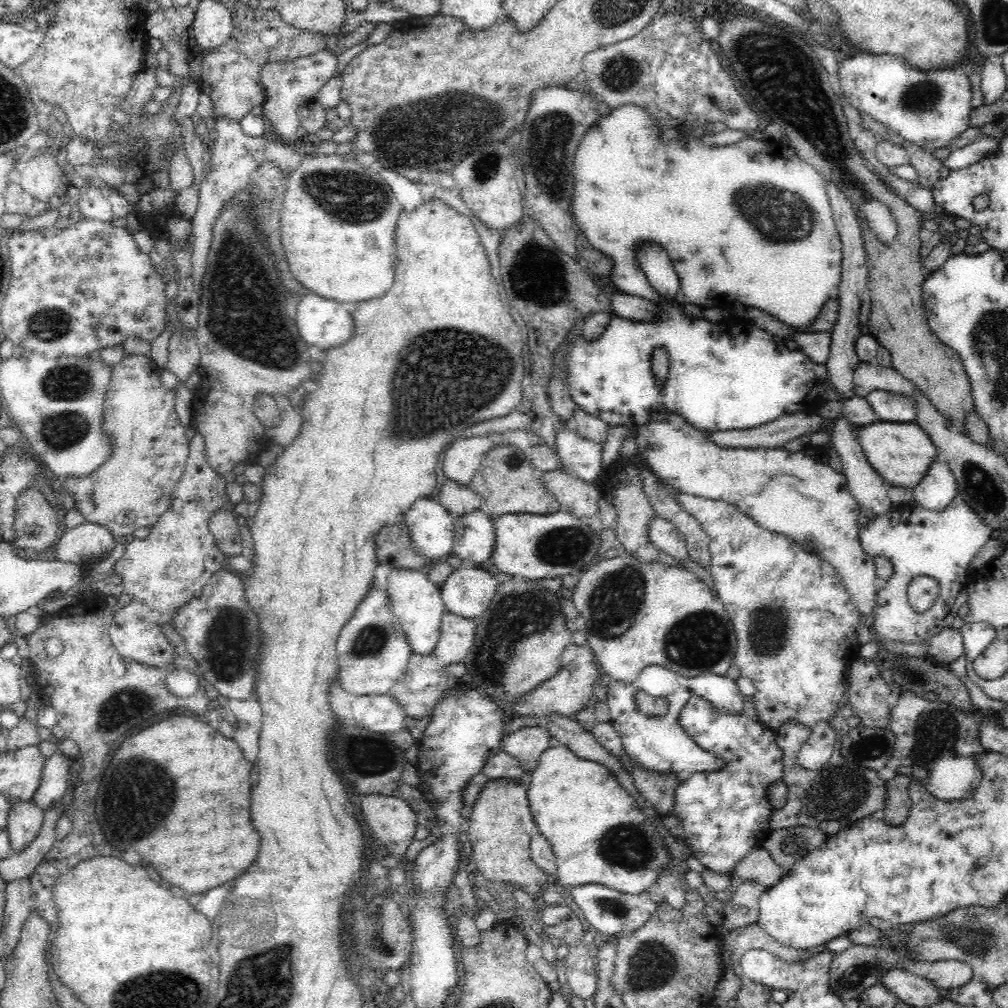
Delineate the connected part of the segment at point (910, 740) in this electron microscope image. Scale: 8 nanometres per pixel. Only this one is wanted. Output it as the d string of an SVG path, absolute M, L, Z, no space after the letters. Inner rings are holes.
M902 692L896 706L890 710L891 731L895 734L894 753L901 764L911 766L912 774L928 787L928 769L942 754L949 751L973 760L986 752L979 739L979 723L953 704L929 701L909 692Z

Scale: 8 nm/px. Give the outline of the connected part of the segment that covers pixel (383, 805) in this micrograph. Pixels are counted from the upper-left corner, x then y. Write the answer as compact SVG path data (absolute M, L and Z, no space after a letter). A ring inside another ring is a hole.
M396 794L363 795L361 802L360 812L370 830L382 841L386 851L401 862L419 825L414 811Z

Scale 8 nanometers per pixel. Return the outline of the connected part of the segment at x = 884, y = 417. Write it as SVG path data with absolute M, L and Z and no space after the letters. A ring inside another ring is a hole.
M873 390L865 399L870 403L880 421L912 423L916 416L915 400L905 394Z

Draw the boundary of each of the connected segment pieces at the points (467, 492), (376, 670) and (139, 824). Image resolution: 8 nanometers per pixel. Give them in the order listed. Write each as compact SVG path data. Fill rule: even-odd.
M450 480L442 486L438 499L439 504L455 518L481 509L483 503L483 499L470 488Z
M370 588L368 596L360 602L352 618L343 626L336 641L339 662L337 683L350 694L356 696L389 694L396 681L405 674L407 664L413 652L408 644L405 632L392 613L386 588Z
M172 716L168 720L162 720L142 732L138 732L136 736L128 738L124 744L116 750L112 760L107 766L108 770L103 771L103 776L99 784L98 792L95 800L95 813L102 828L102 834L108 838L108 842L118 848L118 850L136 850L144 860L148 860L152 864L152 868L170 884L186 890L186 892L206 892L212 886L220 886L232 878L238 878L238 874L242 874L252 860L256 858L258 850L260 850L260 836L254 830L252 822L250 822L250 770L252 770L252 762L248 762L242 756L242 750L238 748L238 744L232 738L224 738L218 730L188 718L188 716Z

